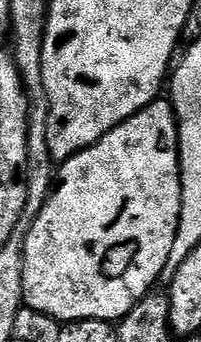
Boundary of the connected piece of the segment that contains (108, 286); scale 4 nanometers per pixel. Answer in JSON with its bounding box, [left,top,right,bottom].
[23,98,181,322]

